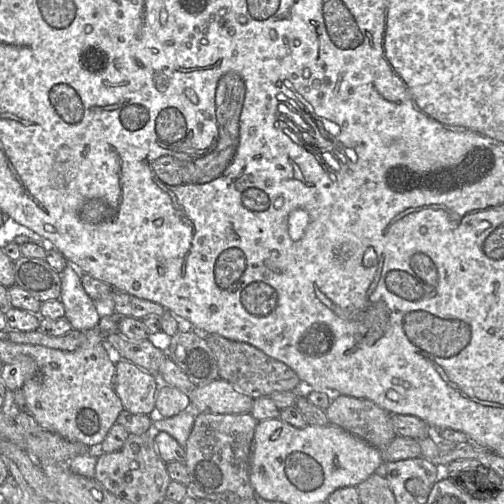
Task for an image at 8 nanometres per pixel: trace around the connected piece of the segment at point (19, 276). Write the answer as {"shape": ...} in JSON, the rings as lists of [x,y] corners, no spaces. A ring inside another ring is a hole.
{"shape":[[[19,257],[13,263],[15,284],[28,291],[41,303],[60,298],[61,274],[45,259]]]}

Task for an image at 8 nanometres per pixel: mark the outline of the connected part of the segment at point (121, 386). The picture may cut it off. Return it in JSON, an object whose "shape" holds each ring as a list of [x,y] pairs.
{"shape":[[[116,358],[115,367],[114,389],[124,409],[147,415],[156,410],[159,378],[127,359]]]}

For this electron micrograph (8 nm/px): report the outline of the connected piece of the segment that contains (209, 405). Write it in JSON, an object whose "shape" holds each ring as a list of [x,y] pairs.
{"shape":[[[218,378],[188,394],[191,408],[196,413],[246,414],[251,413],[254,399]]]}

